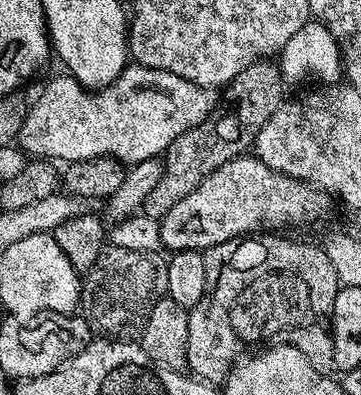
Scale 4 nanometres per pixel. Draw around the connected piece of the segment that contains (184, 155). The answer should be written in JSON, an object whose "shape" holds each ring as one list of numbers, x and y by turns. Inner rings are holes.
{"shape":[[269,58,258,60,257,63,248,65,244,70,224,88,226,104,215,106,214,112,203,123,190,127,188,133,175,135,172,145,164,152,162,159,163,176,156,184,145,201,145,214,161,217,176,205,176,201,188,197,200,181,208,173,220,169,237,155,243,154,247,149,253,148,254,138,260,129,276,113,276,109,284,102,282,87,284,80,282,68,277,62]]}

